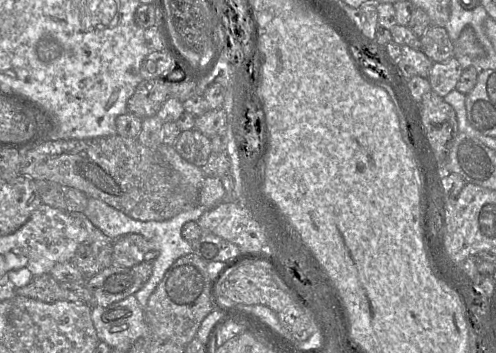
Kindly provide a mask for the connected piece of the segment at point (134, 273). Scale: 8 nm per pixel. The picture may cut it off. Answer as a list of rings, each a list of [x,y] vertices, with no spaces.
[[[143,261],[131,267],[110,265],[86,280],[91,291],[91,306],[106,307],[134,295],[148,281],[153,261]]]

